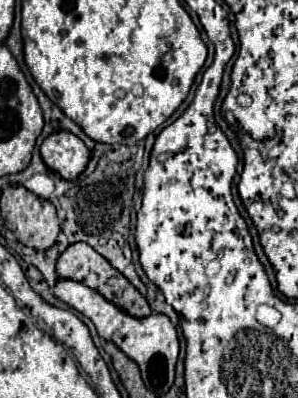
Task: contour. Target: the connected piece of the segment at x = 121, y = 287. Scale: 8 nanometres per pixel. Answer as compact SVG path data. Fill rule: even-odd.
M73 243L69 245L59 261L57 261L57 275L61 279L75 279L75 281L81 281L83 285L95 289L97 293L101 293L109 303L117 305L119 309L123 309L125 313L129 313L131 317L137 317L137 319L143 319L143 317L149 317L151 315L151 309L145 301L145 297L117 271L111 267L111 263L107 259L103 259L93 247L85 245L85 243Z

